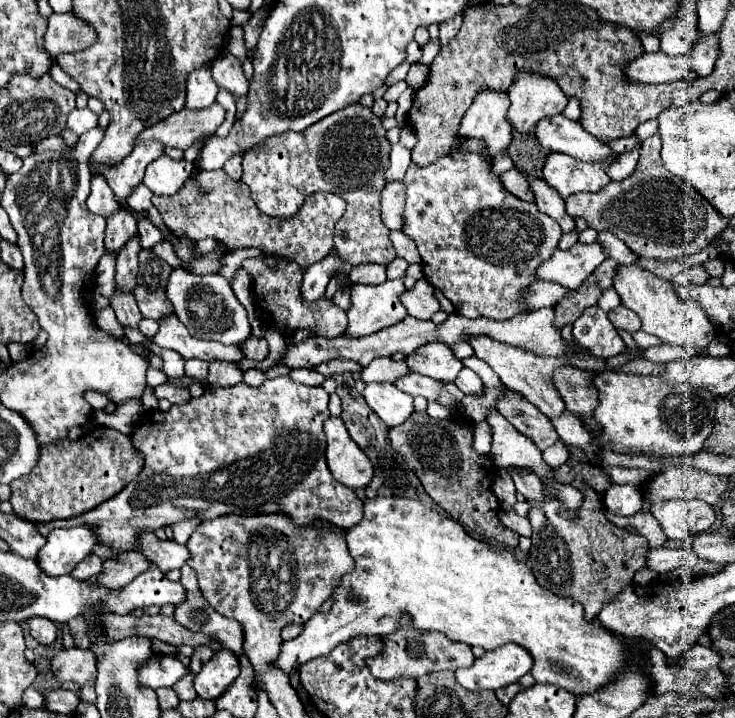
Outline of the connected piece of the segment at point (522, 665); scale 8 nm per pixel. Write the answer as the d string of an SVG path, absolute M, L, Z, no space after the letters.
M504 644L476 658L470 668L456 670L456 680L468 690L498 690L518 682L530 668L532 656L522 646Z

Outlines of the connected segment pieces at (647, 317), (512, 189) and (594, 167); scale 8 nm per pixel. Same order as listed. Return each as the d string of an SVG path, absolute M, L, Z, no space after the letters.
M630 264L630 266L618 268L618 274L614 278L614 288L620 294L622 304L638 314L644 332L658 336L664 344L696 346L700 354L706 354L706 346L712 342L712 324L696 302L680 300L674 294L672 282L646 272L638 264Z
M516 168L500 174L500 182L502 182L504 188L506 188L510 194L514 194L516 198L526 200L526 202L532 202L532 192L528 190L528 182L524 182L524 176L522 176Z
M552 152L543 167L544 182L558 190L562 198L576 192L598 192L610 182L606 168L614 160L580 162L569 155Z

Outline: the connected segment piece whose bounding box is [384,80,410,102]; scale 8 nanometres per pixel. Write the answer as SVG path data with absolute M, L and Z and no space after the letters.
M400 80L400 82L396 82L396 84L392 84L390 88L388 88L388 92L384 94L384 98L388 100L388 102L394 102L394 100L398 100L398 96L404 92L404 90L408 90L410 88L410 84L406 82L406 80Z

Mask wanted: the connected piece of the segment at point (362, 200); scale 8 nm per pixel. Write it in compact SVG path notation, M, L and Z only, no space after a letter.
M352 104L320 122L312 124L304 134L278 134L276 138L268 138L260 150L252 150L252 154L244 154L242 160L242 180L250 186L252 200L260 208L260 212L276 218L292 216L304 198L312 192L324 190L340 196L346 202L346 212L336 224L334 232L334 248L336 252L348 260L350 264L388 264L396 258L396 250L390 242L390 230L384 226L380 216L380 192L386 186L386 170L390 166L390 142L386 140L386 128L382 126L382 118L376 116L368 106Z

